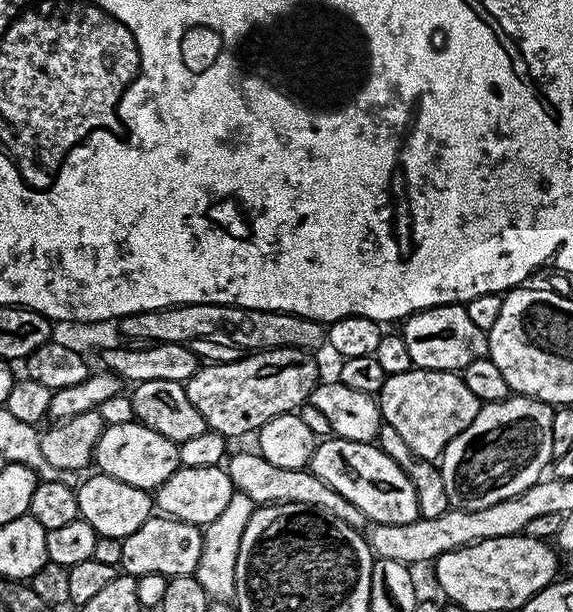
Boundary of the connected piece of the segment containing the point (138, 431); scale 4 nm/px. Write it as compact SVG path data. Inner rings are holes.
M133 420L105 426L96 445L94 466L99 473L122 480L122 484L134 484L134 488L154 492L180 469L180 448L174 440L166 440L162 432L154 432L154 428L146 428L141 422Z

